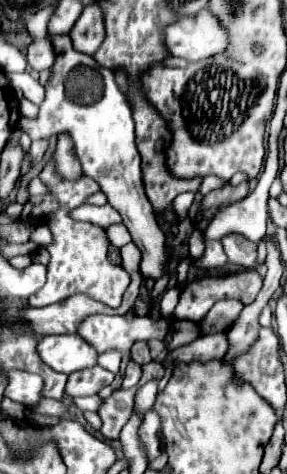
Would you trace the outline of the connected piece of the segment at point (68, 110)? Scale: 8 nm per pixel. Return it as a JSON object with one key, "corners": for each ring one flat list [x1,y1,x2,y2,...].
{"corners":[[69,34,49,36,55,62,49,68,49,78,45,84,45,102,39,106,37,120,23,118,21,126,31,136,31,140,43,140,49,136,69,134,75,144,75,154,83,166,83,172,95,178,101,190,107,194,109,204,113,204,123,216,123,224,129,228,133,242,143,252,141,274,143,278,159,278,165,264,165,242,167,236,155,216,155,210,145,194,141,180,141,158,135,146,135,130,131,108,127,106,125,94,119,90,113,72,99,66,93,56,79,54,73,48]]}

